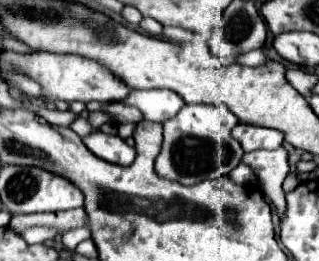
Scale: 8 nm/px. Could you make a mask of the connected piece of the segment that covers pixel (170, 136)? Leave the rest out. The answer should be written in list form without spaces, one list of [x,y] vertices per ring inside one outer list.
[[[184,105],[178,115],[164,121],[164,143],[156,157],[156,173],[162,179],[178,181],[182,185],[228,175],[244,155],[240,143],[230,135],[236,123],[236,115],[224,105]]]

